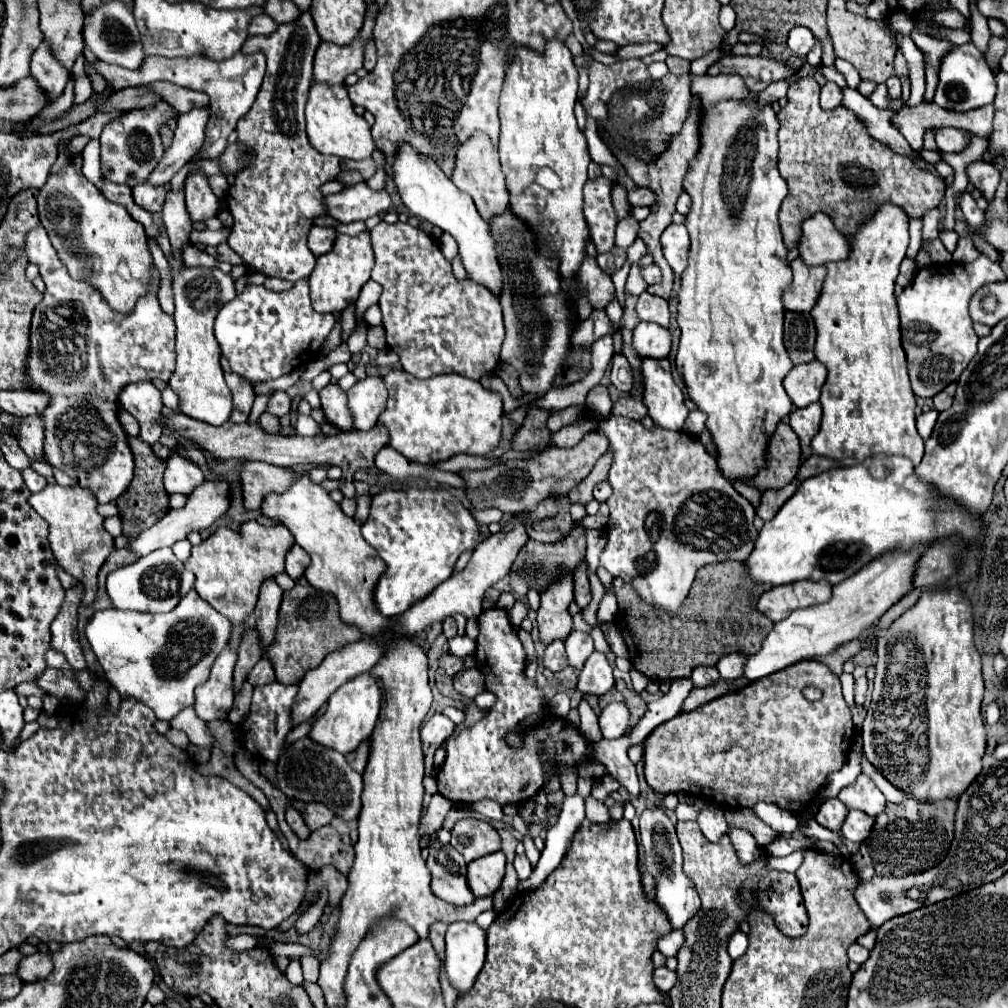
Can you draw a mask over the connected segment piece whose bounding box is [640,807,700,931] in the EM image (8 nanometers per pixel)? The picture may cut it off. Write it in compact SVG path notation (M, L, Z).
M654 807L654 809L646 809L640 815L640 827L644 827L644 837L642 837L644 867L656 881L654 901L666 913L672 931L682 929L684 923L690 917L694 917L694 913L698 911L700 899L698 899L698 893L696 893L696 887L694 887L692 879L682 871L682 847L678 843L674 823L664 815L664 811L660 807Z

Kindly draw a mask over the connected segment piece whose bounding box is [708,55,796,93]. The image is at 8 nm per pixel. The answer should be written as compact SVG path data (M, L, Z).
M732 57L732 59L724 59L714 63L708 69L708 75L720 75L720 73L740 73L744 85L758 93L762 89L766 89L772 81L780 81L786 79L790 75L794 75L796 71L788 69L782 61L776 59L768 59L768 57Z

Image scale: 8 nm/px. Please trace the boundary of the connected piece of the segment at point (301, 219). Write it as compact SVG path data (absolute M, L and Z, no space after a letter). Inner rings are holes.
M306 9L292 23L278 25L278 29L270 35L248 37L242 47L246 53L262 51L266 55L268 67L266 67L262 89L260 89L252 109L238 121L238 127L236 127L238 143L244 147L244 153L250 155L250 161L238 171L236 181L228 191L230 201L226 201L226 203L228 203L228 211L234 217L228 245L244 259L244 263L254 273L262 273L266 277L278 277L284 281L298 281L298 279L310 277L316 257L306 247L306 237L308 237L310 227L314 225L314 219L320 215L328 215L320 187L326 181L336 179L336 175L340 173L340 157L318 153L310 145L306 127L304 127L306 91L310 89L310 85L314 81L312 63L314 63L318 45L320 45L320 35L316 31L310 11Z

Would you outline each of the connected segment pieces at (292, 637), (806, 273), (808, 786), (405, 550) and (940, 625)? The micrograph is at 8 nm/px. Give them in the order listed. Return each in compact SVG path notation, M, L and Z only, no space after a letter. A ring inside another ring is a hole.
M298 577L296 587L286 593L286 599L282 599L282 607L278 611L276 637L274 643L268 645L266 657L276 671L276 681L290 685L300 683L304 673L318 667L328 653L360 639L362 631L340 619L336 599L330 593L312 587L306 577Z
M800 257L792 261L794 283L784 295L784 307L790 311L810 311L822 291L826 267L808 267Z
M820 661L794 663L794 667L786 671L758 679L758 683L730 691L690 713L678 713L658 725L644 741L646 781L658 793L686 791L710 797L728 807L752 807L756 801L766 801L786 811L802 813L822 789L826 777L844 765L850 745L848 729L852 729L854 737L852 713L846 709L840 679ZM806 685L822 689L822 699L814 703L804 699L802 689Z
M382 489L374 495L370 515L366 523L361 526L361 533L378 555L386 563L386 571L380 575L376 589L374 589L374 603L378 613L384 617L396 617L402 615L410 605L424 599L436 585L446 581L456 565L456 559L460 557L462 549L470 549L478 541L478 525L470 511L446 489L408 489L408 491L396 491L396 489Z
M958 585L924 591L914 607L900 615L876 641L876 677L872 703L862 725L866 759L898 789L910 791L918 801L958 797L978 771L986 751L986 731L980 715L984 695L980 653L974 645L972 605Z

